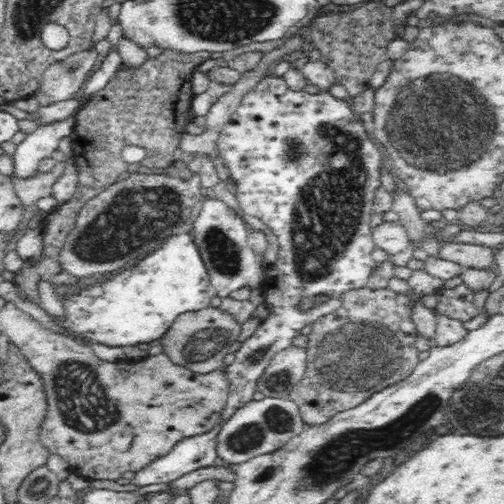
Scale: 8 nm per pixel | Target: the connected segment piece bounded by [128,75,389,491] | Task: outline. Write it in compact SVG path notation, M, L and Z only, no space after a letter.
M272 75L266 78L266 80L262 80L254 92L247 94L236 114L231 117L219 133L217 147L219 154L230 170L230 178L232 178L236 184L236 188L238 188L236 192L234 192L234 196L236 197L236 202L239 204L239 210L242 210L242 212L250 216L256 216L262 224L266 224L266 228L270 230L269 233L274 234L279 242L280 249L278 252L278 260L265 269L263 276L266 280L263 282L263 287L261 289L261 294L264 297L264 302L270 314L266 319L260 322L256 330L254 330L254 333L240 344L240 348L234 353L234 362L226 366L224 370L224 375L229 384L229 393L227 394L227 401L225 402L224 408L219 412L218 424L215 424L206 433L188 436L178 440L178 442L174 443L174 448L166 455L152 460L152 462L146 464L144 468L136 471L136 474L132 476L132 480L128 482L128 486L134 491L142 490L142 488L146 488L146 486L169 484L184 474L199 470L200 468L214 467L214 462L216 462L216 458L219 457L219 434L222 432L224 424L226 424L240 408L244 408L248 402L254 401L252 394L257 391L258 380L262 378L264 372L266 372L266 368L270 366L270 362L272 358L274 358L274 355L281 350L290 348L292 342L294 342L294 338L300 336L300 332L302 332L304 326L310 325L317 319L322 318L322 316L336 312L336 310L341 307L343 296L348 292L367 288L368 280L370 280L370 276L372 276L372 273L375 271L376 262L374 261L372 252L377 249L377 246L374 242L370 218L372 218L376 192L378 192L380 188L383 188L382 176L384 176L386 170L389 170L389 162L388 158L385 156L384 150L382 150L372 138L370 127L366 126L366 124L364 126L364 123L360 120L352 105L348 104L348 102L344 102L344 100L338 100L338 98L334 98L330 93L324 91L319 91L317 94L310 94L303 90L290 90L282 77L278 78Z

